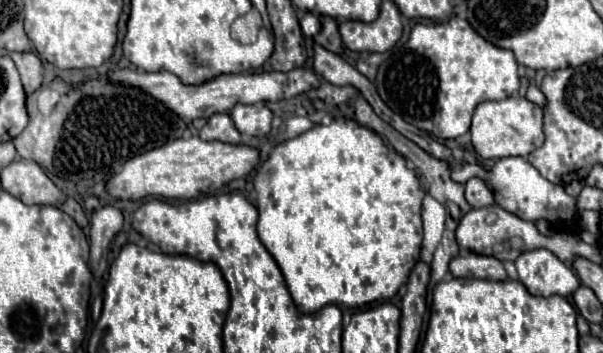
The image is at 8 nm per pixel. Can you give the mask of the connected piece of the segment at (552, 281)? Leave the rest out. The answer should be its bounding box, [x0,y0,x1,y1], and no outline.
[515,249,581,297]

